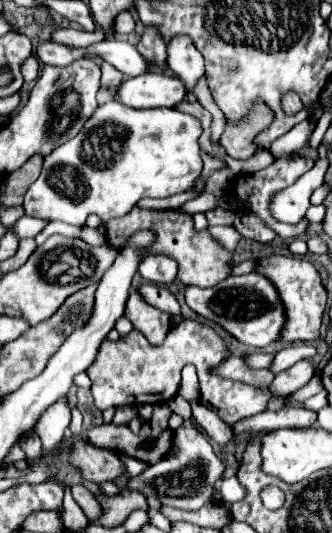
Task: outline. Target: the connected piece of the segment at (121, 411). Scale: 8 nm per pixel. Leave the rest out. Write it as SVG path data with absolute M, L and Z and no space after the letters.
M119 406L117 412L112 419L112 422L116 425L129 425L130 421L137 416L137 408L133 406Z

